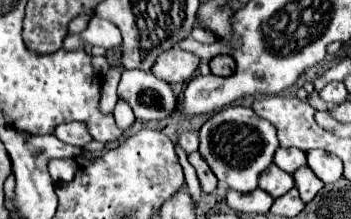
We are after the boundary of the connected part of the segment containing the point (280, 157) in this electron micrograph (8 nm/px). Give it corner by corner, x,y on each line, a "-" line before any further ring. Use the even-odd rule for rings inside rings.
279,147
279,149
275,151
273,163
275,163
279,169
287,171
287,173
295,173
299,167
307,165
307,155
305,155
305,151
301,151
301,149
293,149
293,147
291,147
291,149
283,149
283,147

